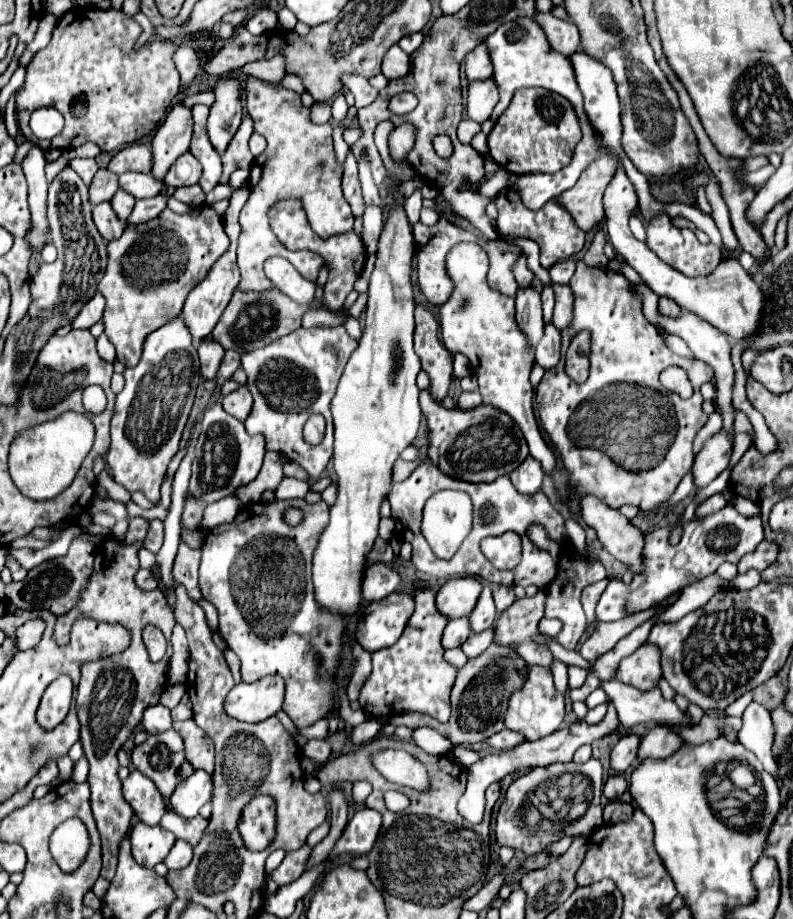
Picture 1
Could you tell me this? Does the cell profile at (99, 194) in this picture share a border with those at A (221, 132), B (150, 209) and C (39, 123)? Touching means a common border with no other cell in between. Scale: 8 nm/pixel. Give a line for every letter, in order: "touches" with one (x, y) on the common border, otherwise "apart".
A: apart
B: apart
C: apart

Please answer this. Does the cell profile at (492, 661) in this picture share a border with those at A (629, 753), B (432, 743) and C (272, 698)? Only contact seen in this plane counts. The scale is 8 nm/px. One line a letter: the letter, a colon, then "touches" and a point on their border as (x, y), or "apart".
A: apart
B: touches (436, 731)
C: apart

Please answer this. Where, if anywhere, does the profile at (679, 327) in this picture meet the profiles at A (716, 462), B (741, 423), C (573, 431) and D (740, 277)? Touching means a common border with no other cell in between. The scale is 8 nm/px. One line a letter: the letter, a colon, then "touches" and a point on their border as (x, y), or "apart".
A: touches (728, 433)
B: touches (732, 421)
C: touches (642, 310)
D: touches (712, 325)

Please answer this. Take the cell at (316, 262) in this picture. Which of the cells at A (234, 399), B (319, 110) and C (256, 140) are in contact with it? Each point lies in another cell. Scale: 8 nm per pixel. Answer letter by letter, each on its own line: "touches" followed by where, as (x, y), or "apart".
A: apart
B: touches (315, 121)
C: touches (266, 142)

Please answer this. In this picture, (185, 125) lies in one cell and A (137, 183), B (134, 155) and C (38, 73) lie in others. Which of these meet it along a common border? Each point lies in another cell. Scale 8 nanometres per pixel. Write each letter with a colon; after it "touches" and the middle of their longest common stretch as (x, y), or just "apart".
A: touches (156, 177)
B: touches (152, 156)
C: touches (167, 111)

